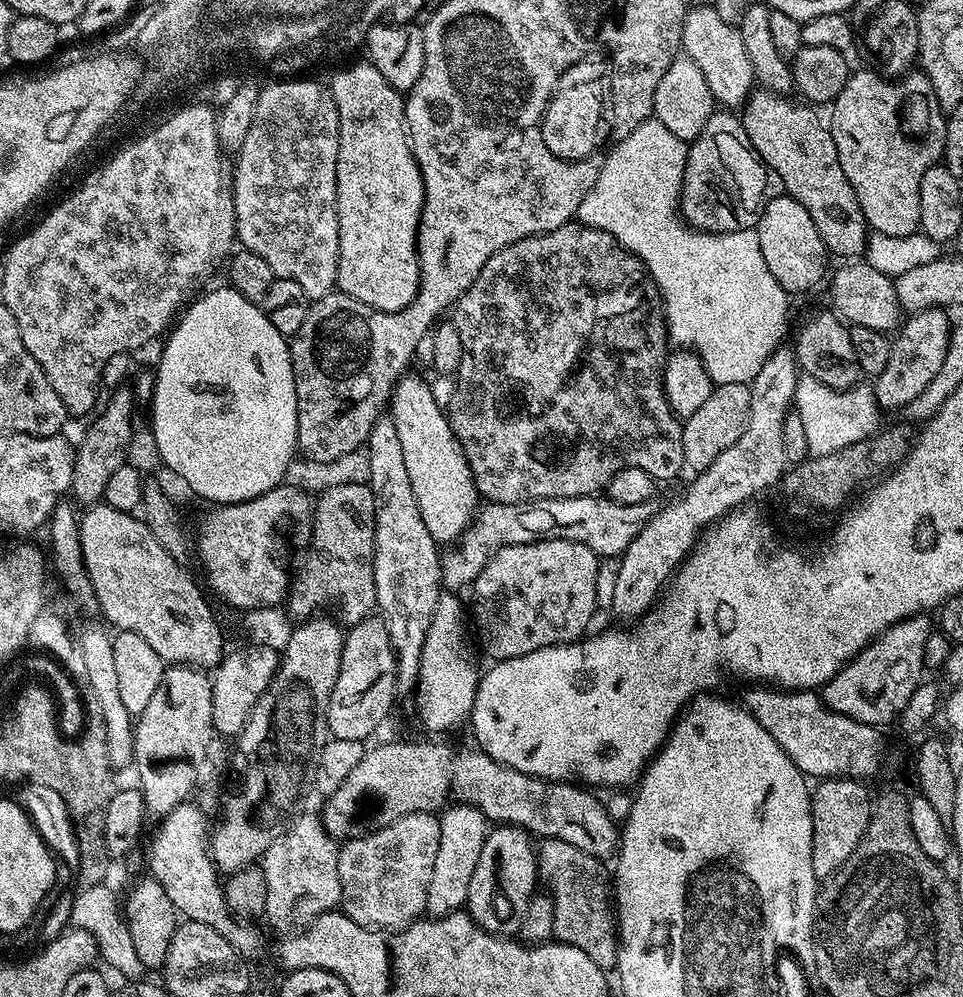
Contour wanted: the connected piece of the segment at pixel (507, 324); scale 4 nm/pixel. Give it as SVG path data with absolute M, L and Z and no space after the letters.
M569 222L558 226L558 230L522 238L498 250L490 262L482 266L478 278L474 278L470 287L460 295L454 305L455 312L454 323L462 338L462 362L460 369L454 373L456 389L454 398L450 398L446 415L456 439L470 450L472 477L477 482L479 495L485 501L521 504L542 498L594 496L603 493L608 483L627 468L646 470L646 474L658 482L672 480L680 471L685 471L682 450L684 426L664 393L664 364L670 355L670 337L660 290L644 264L633 252L624 249L609 232L588 224Z

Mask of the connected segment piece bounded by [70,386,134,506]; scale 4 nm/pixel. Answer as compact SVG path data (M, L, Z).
M121 386L111 393L108 405L99 409L100 417L88 428L88 433L75 445L74 476L72 478L71 495L80 506L91 506L104 499L106 482L114 475L114 470L129 459L128 447L132 444L132 408L134 395L131 387Z

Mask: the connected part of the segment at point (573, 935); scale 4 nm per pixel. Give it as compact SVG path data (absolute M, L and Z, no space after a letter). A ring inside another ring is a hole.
M541 839L536 853L536 866L539 879L546 887L547 895L554 902L554 930L553 937L559 943L578 946L578 950L590 958L598 967L612 970L616 967L616 949L618 947L618 924L614 919L614 904L610 899L610 876L604 873L604 868L597 857L578 850L578 846L570 846L570 842L561 840Z

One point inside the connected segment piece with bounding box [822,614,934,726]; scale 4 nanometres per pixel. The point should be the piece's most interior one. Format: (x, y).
(874, 688)

